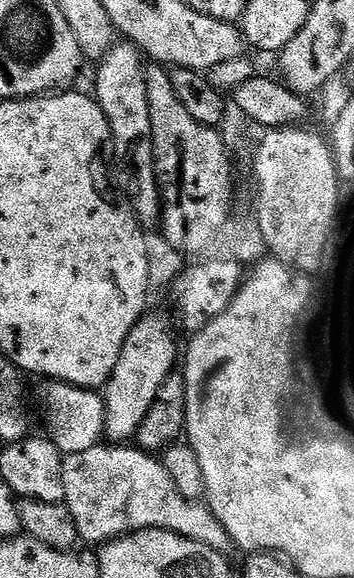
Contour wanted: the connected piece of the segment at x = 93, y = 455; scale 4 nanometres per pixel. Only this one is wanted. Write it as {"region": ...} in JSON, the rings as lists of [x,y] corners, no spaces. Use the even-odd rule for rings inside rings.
{"region":[[[96,446],[89,450],[72,452],[64,455],[63,473],[65,474],[65,503],[77,522],[80,541],[102,546],[108,540],[117,540],[121,536],[129,536],[146,528],[160,528],[166,532],[176,532],[193,542],[201,542],[201,546],[209,546],[213,550],[227,554],[233,545],[225,526],[217,522],[206,503],[185,498],[177,486],[173,486],[173,478],[169,478],[167,467],[154,455],[148,454],[135,446]]]}

